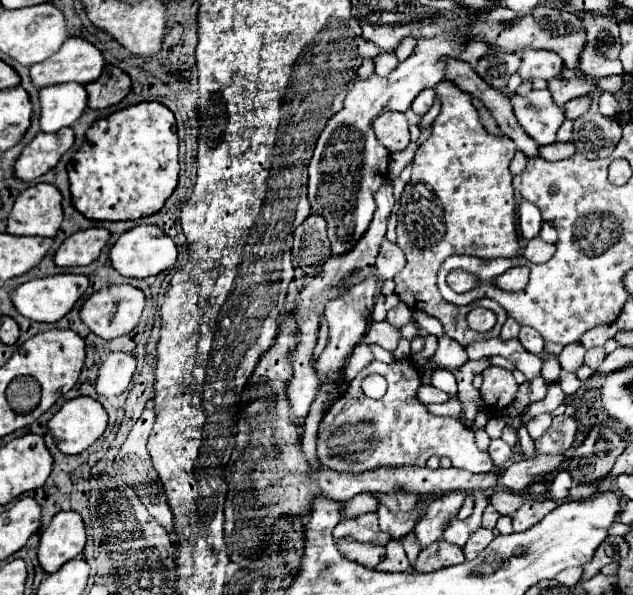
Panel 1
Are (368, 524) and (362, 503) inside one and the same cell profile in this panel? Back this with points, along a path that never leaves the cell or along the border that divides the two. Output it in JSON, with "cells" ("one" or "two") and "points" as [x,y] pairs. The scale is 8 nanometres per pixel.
{"cells":"two","points":[[341,519],[347,517],[358,517],[367,513],[376,513]]}

